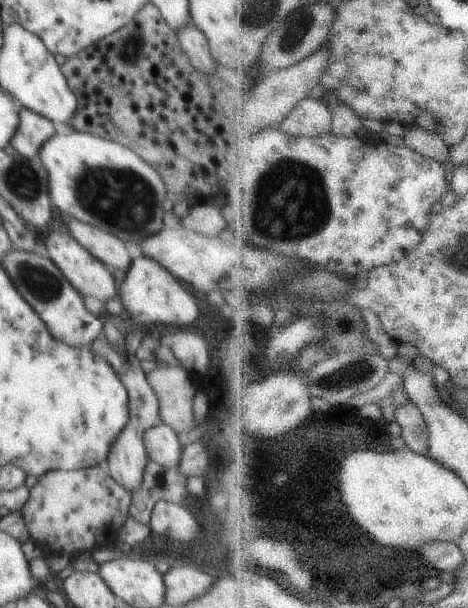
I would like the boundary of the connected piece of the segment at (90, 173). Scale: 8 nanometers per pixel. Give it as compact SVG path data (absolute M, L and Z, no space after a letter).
M70 130L44 142L38 150L38 160L48 172L48 194L57 213L102 228L124 242L140 242L164 226L162 202L166 199L166 184L160 182L158 171L129 147L99 135Z

